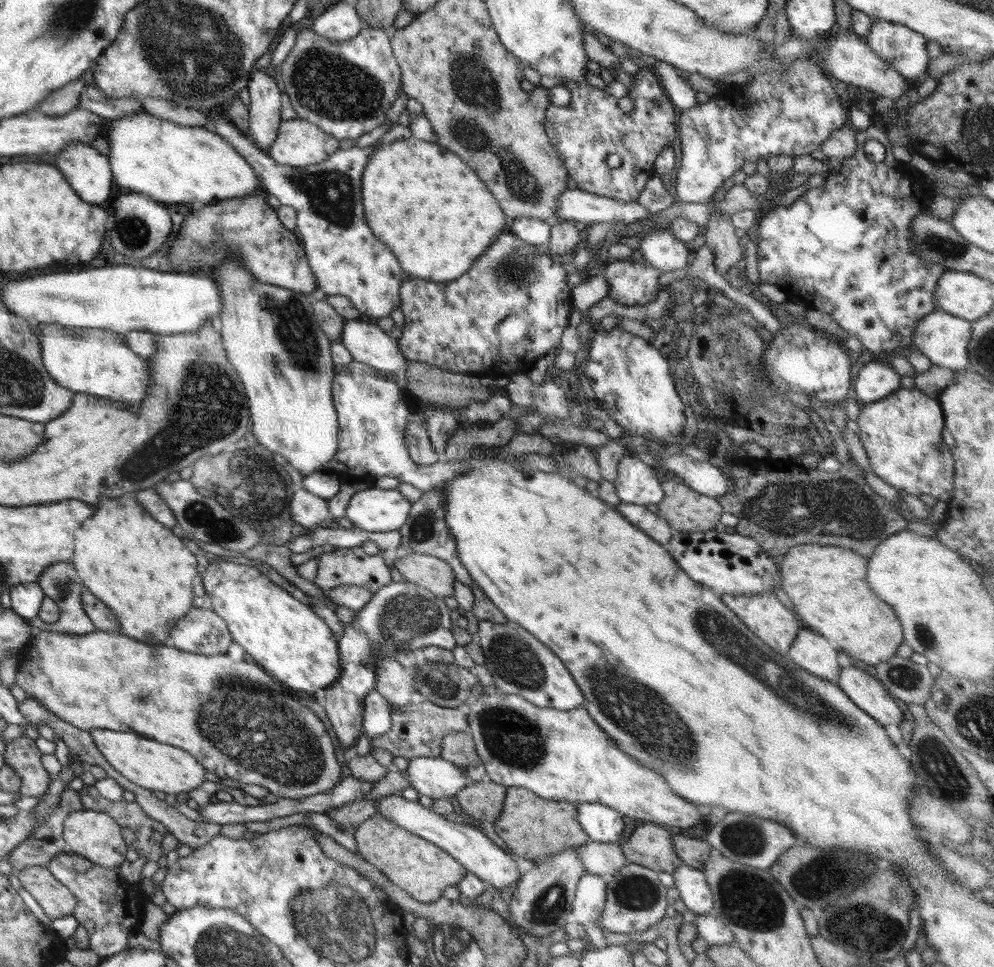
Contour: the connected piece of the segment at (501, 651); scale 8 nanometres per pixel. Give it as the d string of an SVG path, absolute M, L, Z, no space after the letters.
M480 621L476 641L484 654L484 666L494 680L498 694L518 694L540 708L574 710L584 704L584 693L567 670L542 642L514 622L497 624Z

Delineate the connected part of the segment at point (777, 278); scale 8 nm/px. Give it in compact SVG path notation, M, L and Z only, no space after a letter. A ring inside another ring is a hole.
M873 126L857 132L857 150L853 158L862 158L862 166L857 167L857 178L864 178L864 186L862 180L852 184L846 182L848 178L832 172L826 177L826 184L806 191L788 208L780 205L773 211L762 210L757 224L760 284L774 284L784 290L788 298L795 297L826 312L840 328L860 340L865 354L870 357L884 352L903 354L911 349L914 328L918 320L937 309L934 288L949 271L912 253L912 222L916 216L931 215L935 193L931 181L923 179L921 172L902 160L896 160L894 142L889 141L888 133ZM868 140L877 140L886 147L886 158L882 163L876 164L866 157L864 145Z

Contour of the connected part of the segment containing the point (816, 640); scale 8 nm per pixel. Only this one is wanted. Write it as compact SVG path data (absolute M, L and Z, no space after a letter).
M802 627L787 656L801 670L838 685L841 667L836 646L818 632Z

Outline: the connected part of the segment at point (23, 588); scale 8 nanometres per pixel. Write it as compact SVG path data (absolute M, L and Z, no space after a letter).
M38 583L16 584L10 590L11 611L21 618L32 619L39 614L44 597L44 591Z

